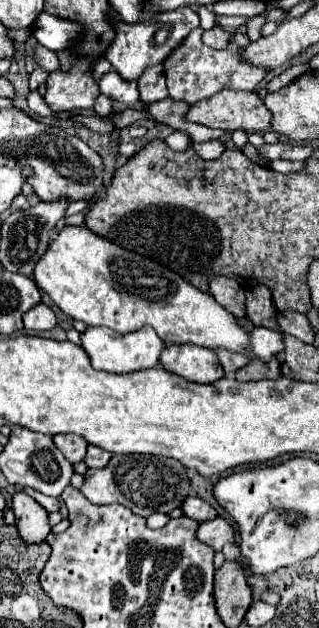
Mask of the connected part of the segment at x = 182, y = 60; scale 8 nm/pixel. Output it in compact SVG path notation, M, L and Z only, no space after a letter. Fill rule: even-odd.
M194 28L186 40L182 40L182 44L174 50L174 54L170 54L170 58L164 60L164 70L166 70L166 84L168 84L168 96L172 100L180 100L186 104L194 104L198 100L210 98L214 94L218 94L220 90L228 88L228 90L244 90L244 92L254 92L256 86L264 80L266 70L262 68L254 68L250 64L242 64L238 54L240 48L236 44L228 44L226 50L214 50L208 48L202 42L202 28Z

